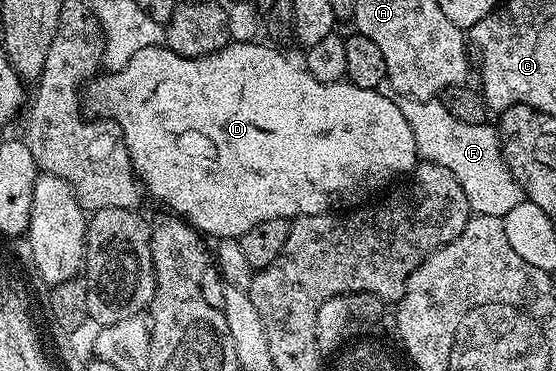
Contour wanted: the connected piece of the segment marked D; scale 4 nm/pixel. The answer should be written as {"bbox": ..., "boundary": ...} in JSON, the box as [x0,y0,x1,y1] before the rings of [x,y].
{"bbox":[83,42,419,240],"boundary":[[[231,42],[223,50],[199,58],[183,58],[160,44],[147,46],[139,50],[139,54],[131,58],[131,62],[127,62],[123,71],[109,72],[90,79],[89,89],[87,84],[83,92],[84,107],[88,111],[90,108],[93,111],[90,113],[94,117],[108,118],[121,127],[133,163],[133,171],[137,173],[137,179],[143,185],[144,191],[148,195],[150,192],[159,203],[166,204],[169,207],[166,209],[172,215],[180,216],[186,224],[196,228],[198,233],[205,235],[206,232],[217,240],[237,240],[243,234],[247,234],[251,226],[259,226],[259,222],[267,222],[276,216],[286,218],[323,216],[332,209],[329,208],[332,204],[338,204],[341,207],[338,209],[341,210],[352,209],[364,201],[361,200],[364,196],[379,191],[384,184],[392,185],[398,178],[412,173],[419,163],[415,137],[397,100],[384,97],[376,88],[360,88],[348,82],[335,84],[319,82],[319,78],[306,72],[300,63],[292,64],[281,53],[284,51],[280,47],[269,42],[259,43]]]}

